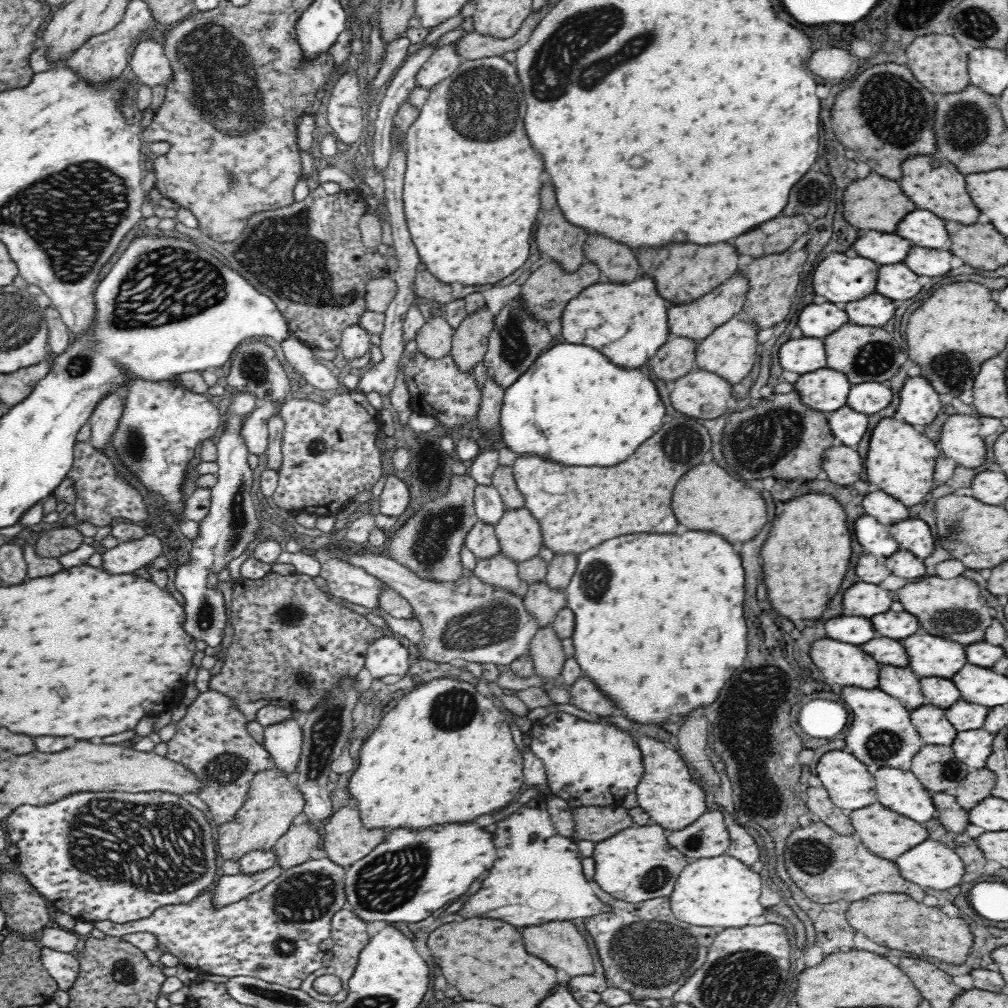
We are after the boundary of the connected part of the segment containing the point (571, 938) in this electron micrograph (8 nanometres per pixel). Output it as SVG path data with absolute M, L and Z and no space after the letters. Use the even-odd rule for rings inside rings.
M552 921L542 926L528 926L522 932L522 936L528 952L540 956L544 962L548 962L555 969L564 970L571 977L594 974L592 954L572 921Z

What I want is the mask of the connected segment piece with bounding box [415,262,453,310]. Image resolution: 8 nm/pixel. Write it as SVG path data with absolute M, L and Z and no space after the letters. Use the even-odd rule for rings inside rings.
M422 262L415 278L415 296L429 300L432 309L442 309L452 301L452 287L446 283L440 283L434 275L424 269Z

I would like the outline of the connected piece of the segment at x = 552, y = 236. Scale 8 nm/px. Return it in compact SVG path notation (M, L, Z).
M546 182L542 186L542 194L540 196L542 196L542 206L540 206L540 212L538 212L538 228L536 228L535 234L536 253L550 256L552 261L556 261L562 267L564 273L573 273L585 262L583 246L589 234L584 229L576 227L564 219L558 204L556 204L554 188L552 188L550 182Z

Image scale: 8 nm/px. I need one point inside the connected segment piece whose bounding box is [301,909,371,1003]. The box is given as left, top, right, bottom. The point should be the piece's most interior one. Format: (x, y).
(350, 934)

